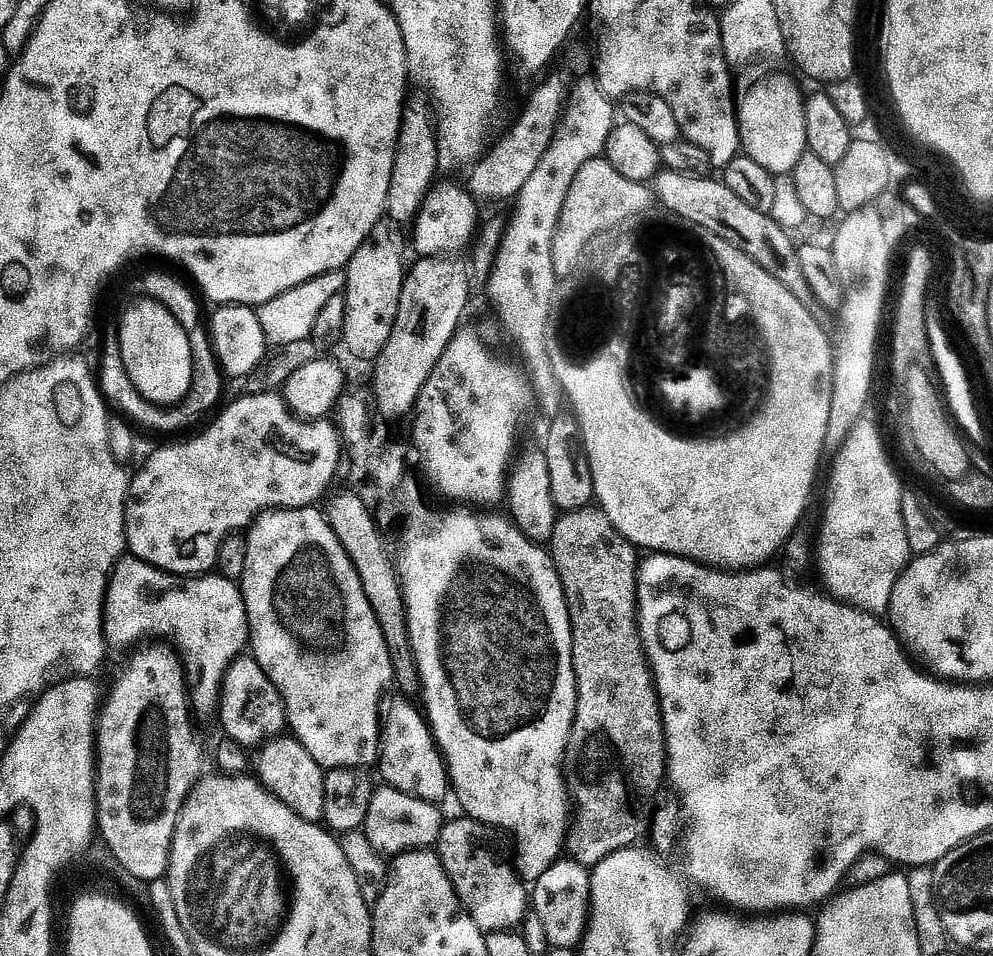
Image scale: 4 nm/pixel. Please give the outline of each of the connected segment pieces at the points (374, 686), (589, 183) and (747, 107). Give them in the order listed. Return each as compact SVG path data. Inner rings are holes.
M319 507L310 508L273 508L262 513L252 521L246 532L248 545L246 546L246 570L243 580L238 587L244 594L244 605L248 615L248 638L250 641L250 655L262 666L266 678L274 682L284 700L284 708L288 712L288 728L291 735L302 746L306 746L306 754L318 762L318 766L325 770L334 768L367 769L367 764L375 765L380 754L380 706L385 699L384 687L393 683L390 650L386 646L386 638L382 634L382 626L370 606L370 598L366 598L366 590L362 590L362 582L358 578L358 570L354 562L342 550L342 542L330 530L328 520Z
M608 159L586 162L586 166L582 166L582 170L578 170L577 176L574 177L574 186L570 186L570 194L566 194L566 206L562 206L560 221L556 227L552 258L557 277L571 277L577 271L576 263L579 262L584 247L595 236L603 237L627 225L627 220L640 215L643 217L651 204L654 204L654 192L647 183L623 177Z
M768 76L765 80L760 80L757 84L752 84L744 93L739 93L738 99L735 101L736 122L740 127L740 147L743 155L753 159L754 162L758 162L759 166L762 166L766 171L772 173L774 177L786 176L791 174L794 170L794 166L798 166L798 158L802 158L804 153L808 151L808 143L806 142L806 116L804 114L804 101L806 99L805 93L800 93L800 88L791 80L788 76Z

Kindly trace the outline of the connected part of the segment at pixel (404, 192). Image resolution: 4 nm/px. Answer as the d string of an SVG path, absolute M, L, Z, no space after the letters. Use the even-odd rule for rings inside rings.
M423 103L421 104L416 104L413 108L412 105L405 107L404 117L400 123L394 170L390 174L390 190L388 191L388 206L386 209L387 219L393 225L411 225L415 221L416 215L420 213L422 202L434 187L434 181L437 179L437 177L435 178L436 172L441 171L434 117L431 111Z

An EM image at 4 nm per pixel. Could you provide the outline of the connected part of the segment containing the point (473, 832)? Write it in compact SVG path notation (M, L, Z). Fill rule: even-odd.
M449 819L434 845L450 882L456 887L462 907L468 911L470 918L474 918L474 922L478 922L485 934L519 929L530 912L530 892L525 881L521 880L520 873L509 861L507 864L496 857L484 833L487 832L485 825L479 820L463 819Z

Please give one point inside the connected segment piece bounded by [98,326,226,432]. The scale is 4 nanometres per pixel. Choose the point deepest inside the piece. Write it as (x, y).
(208, 379)

